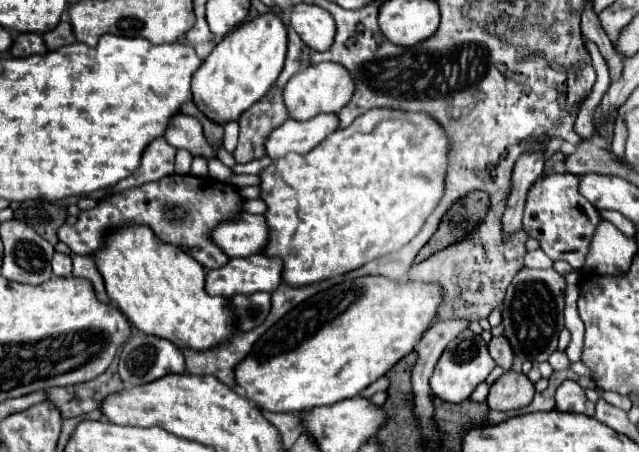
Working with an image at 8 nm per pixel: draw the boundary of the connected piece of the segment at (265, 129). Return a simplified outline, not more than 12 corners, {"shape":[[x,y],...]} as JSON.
{"shape":[[281,88],[239,118],[239,164],[265,156],[265,140],[287,120]]}

